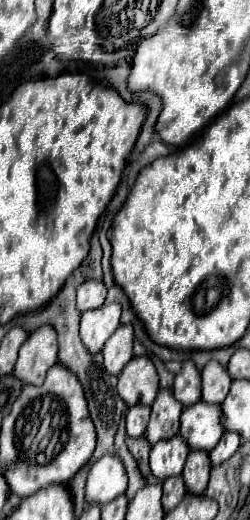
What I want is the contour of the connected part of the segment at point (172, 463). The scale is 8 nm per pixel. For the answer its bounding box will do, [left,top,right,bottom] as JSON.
[151,434,189,480]

